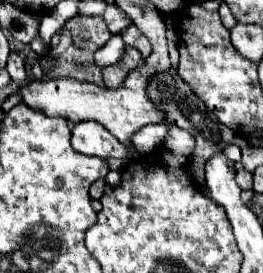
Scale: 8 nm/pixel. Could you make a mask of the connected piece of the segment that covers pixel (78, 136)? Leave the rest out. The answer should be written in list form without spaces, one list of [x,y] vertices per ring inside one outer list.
[[[82,122],[72,130],[72,148],[86,156],[98,158],[128,158],[128,148],[122,146],[106,128],[98,122]]]

